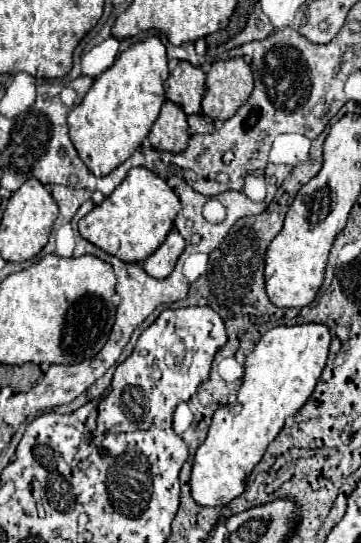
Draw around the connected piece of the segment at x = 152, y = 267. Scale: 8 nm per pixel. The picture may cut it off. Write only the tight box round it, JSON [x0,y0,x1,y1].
[143,229,185,279]

